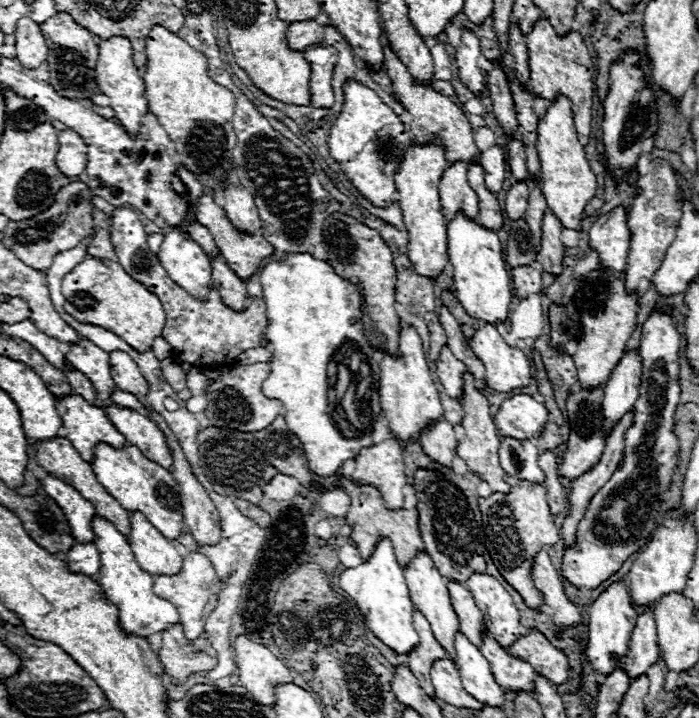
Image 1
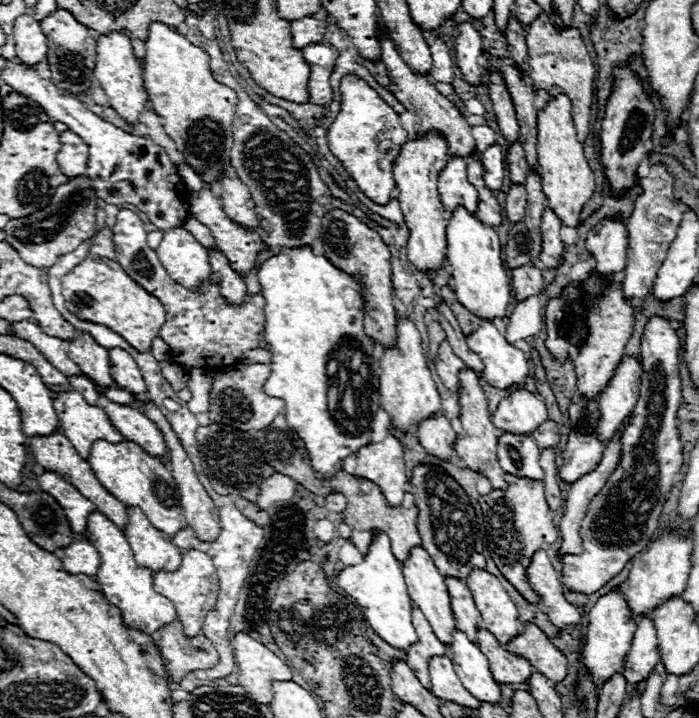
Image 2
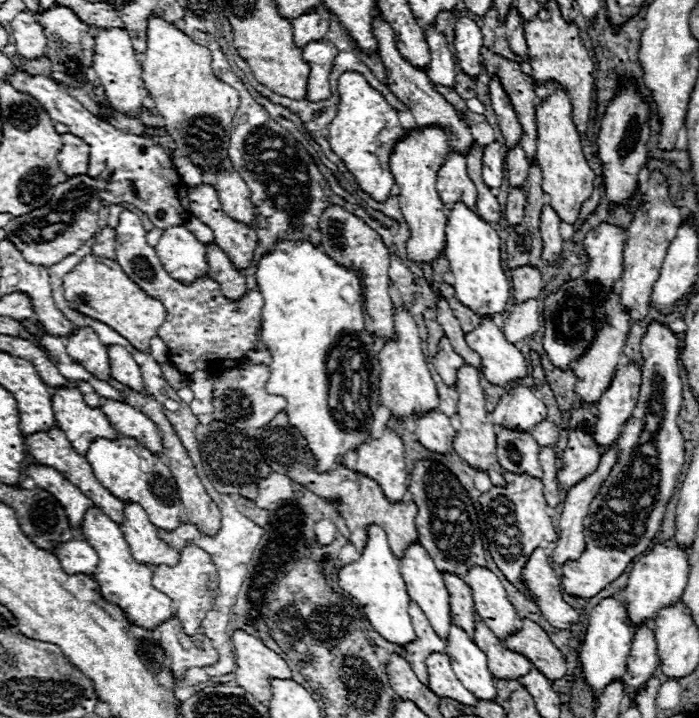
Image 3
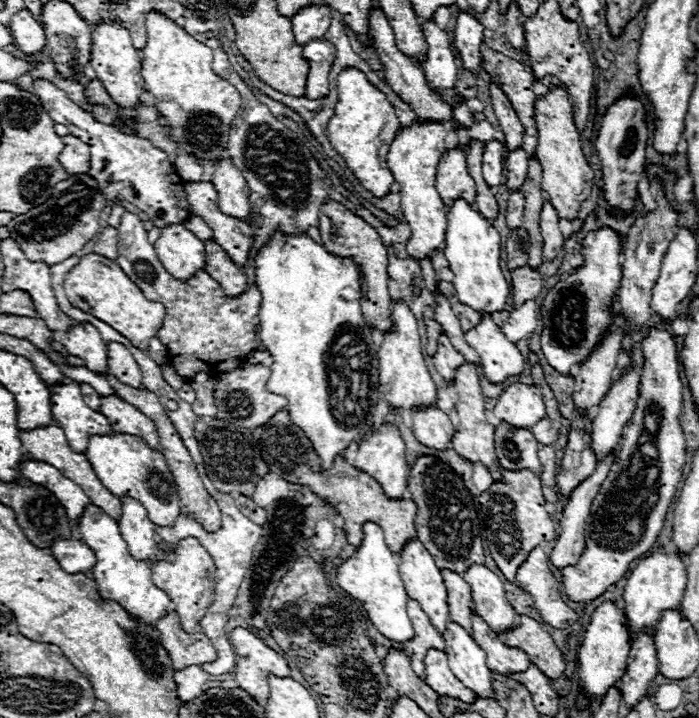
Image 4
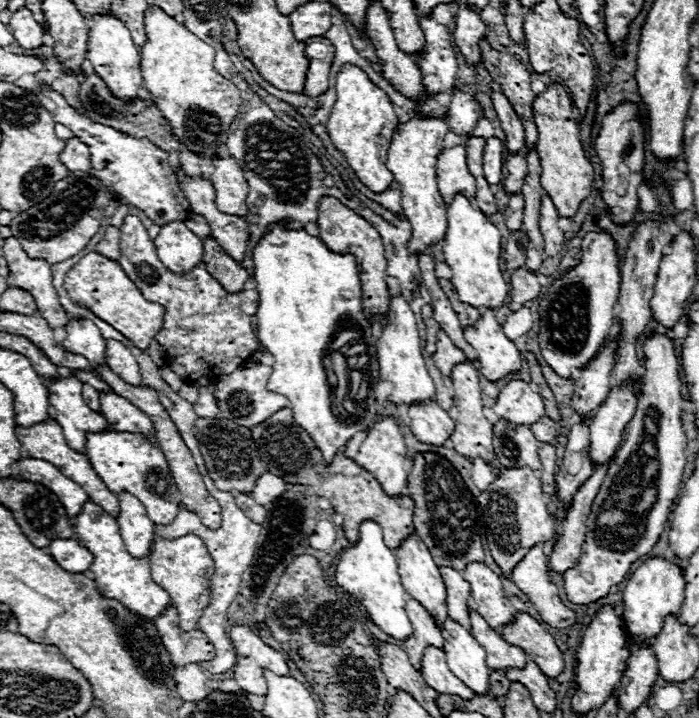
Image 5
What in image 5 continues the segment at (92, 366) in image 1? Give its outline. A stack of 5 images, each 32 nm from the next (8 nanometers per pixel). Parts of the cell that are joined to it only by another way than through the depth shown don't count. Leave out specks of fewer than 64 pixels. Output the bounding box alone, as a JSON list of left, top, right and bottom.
[62,320,106,368]

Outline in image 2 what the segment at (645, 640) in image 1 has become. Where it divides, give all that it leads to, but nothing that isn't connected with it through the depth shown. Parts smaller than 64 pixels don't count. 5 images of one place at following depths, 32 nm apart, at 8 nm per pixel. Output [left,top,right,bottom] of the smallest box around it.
[624,616,660,686]

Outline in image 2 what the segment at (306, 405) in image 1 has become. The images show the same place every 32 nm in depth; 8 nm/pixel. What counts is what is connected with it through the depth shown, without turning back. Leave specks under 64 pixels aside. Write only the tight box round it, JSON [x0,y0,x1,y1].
[258,248,376,476]

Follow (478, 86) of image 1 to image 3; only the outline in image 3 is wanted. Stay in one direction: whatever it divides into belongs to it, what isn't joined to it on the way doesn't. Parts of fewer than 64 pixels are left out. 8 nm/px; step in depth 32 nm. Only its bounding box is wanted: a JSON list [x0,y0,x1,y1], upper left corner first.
[454,18,484,78]

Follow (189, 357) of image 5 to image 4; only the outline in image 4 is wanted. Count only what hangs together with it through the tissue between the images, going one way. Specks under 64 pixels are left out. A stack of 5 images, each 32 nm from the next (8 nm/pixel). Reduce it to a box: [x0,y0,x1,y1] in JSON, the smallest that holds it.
[118,212,262,378]

